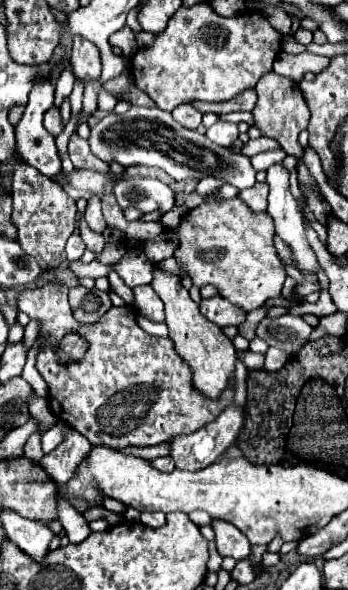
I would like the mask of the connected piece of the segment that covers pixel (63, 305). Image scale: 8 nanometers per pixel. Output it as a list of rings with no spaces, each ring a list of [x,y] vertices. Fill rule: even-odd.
[[[46,283],[44,287],[36,287],[36,289],[22,289],[16,297],[16,303],[18,303],[18,311],[26,313],[30,319],[36,319],[38,325],[40,325],[40,331],[38,335],[44,337],[44,343],[36,355],[36,369],[38,373],[44,377],[44,381],[48,383],[48,405],[50,405],[50,411],[56,415],[56,419],[60,421],[66,421],[68,427],[76,429],[78,433],[82,433],[92,445],[106,445],[106,447],[112,447],[112,449],[128,449],[128,447],[148,447],[148,445],[160,445],[160,443],[168,443],[172,441],[174,437],[178,435],[188,435],[188,433],[194,433],[196,429],[202,429],[204,425],[208,425],[210,421],[214,421],[218,417],[218,413],[228,407],[232,401],[234,401],[234,389],[230,387],[218,401],[208,401],[206,397],[202,397],[194,387],[192,387],[192,373],[188,369],[188,365],[176,355],[174,351],[174,345],[168,337],[152,337],[148,333],[144,333],[138,323],[136,323],[136,313],[132,307],[112,307],[102,319],[98,319],[98,323],[92,323],[92,325],[82,325],[74,319],[72,311],[70,311],[70,305],[68,305],[68,287],[66,285],[56,285],[56,283]],[[68,333],[76,333],[80,335],[86,343],[88,343],[88,351],[84,353],[84,357],[80,361],[62,361],[58,355],[56,355],[56,349],[62,341],[64,335]]]

